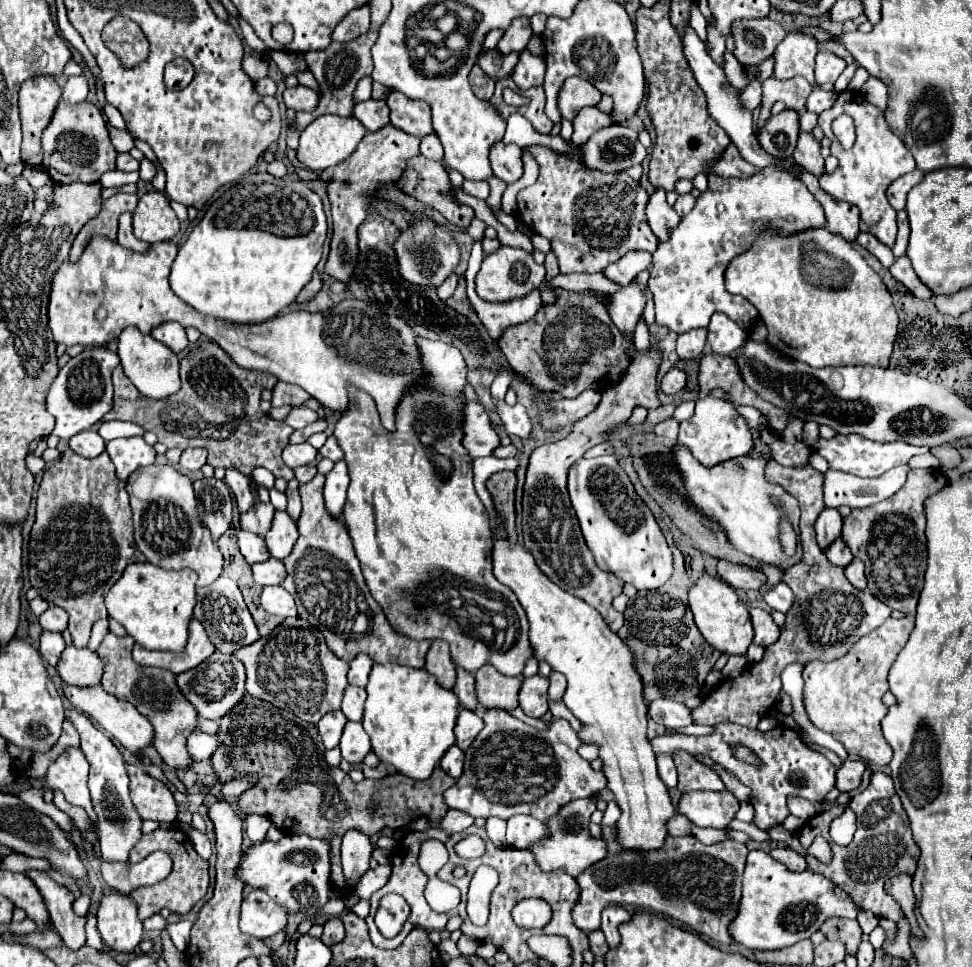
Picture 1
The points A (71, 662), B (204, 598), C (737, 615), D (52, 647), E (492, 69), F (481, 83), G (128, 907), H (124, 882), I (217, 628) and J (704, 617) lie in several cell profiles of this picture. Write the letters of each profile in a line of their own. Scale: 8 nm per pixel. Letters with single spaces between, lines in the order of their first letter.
A
B I
C J
D
E
F
G
H

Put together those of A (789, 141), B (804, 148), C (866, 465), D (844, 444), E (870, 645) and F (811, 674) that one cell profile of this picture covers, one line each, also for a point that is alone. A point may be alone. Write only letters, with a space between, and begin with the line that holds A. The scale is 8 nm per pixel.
A
B
C D
E F

